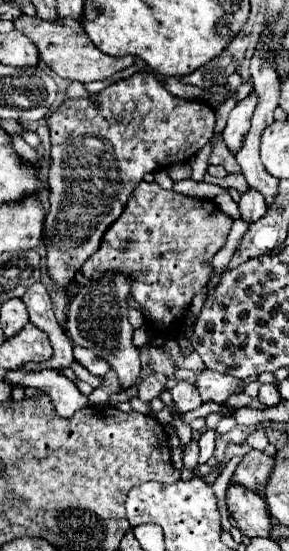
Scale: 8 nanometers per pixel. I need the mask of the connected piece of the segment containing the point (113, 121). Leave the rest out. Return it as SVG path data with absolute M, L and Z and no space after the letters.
M134 74L128 80L110 84L98 94L80 100L66 100L48 118L52 136L52 164L48 174L50 212L44 224L44 240L48 250L48 268L58 288L66 288L74 272L94 254L106 228L122 214L128 196L146 172L156 172L178 162L188 162L214 132L214 108L208 102L184 100L170 94L162 82L150 74Z

